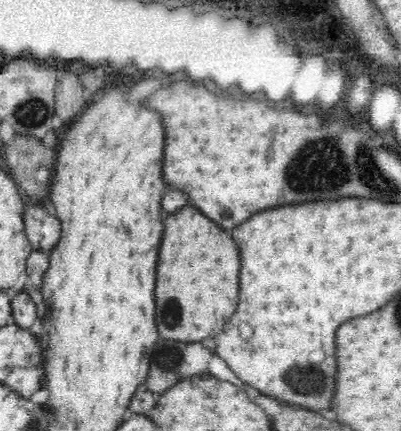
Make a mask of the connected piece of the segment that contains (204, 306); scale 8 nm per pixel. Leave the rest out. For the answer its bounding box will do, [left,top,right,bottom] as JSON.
[155,206,241,343]

